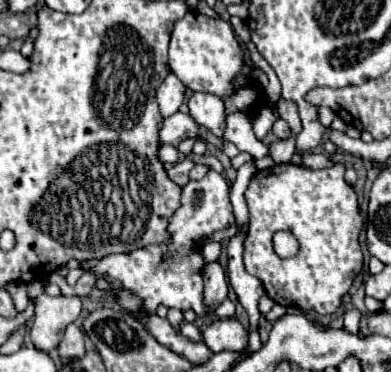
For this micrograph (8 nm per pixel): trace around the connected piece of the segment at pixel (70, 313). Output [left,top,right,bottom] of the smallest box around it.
[31,294,81,352]

